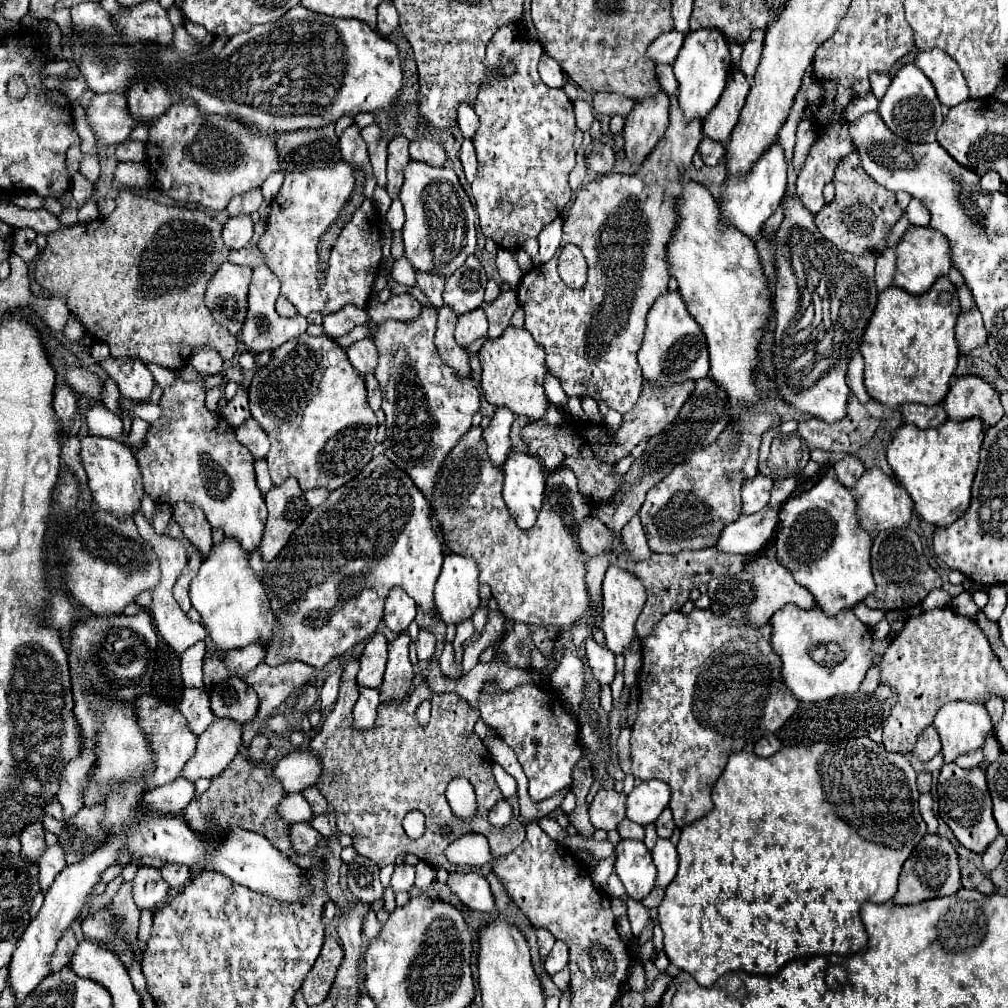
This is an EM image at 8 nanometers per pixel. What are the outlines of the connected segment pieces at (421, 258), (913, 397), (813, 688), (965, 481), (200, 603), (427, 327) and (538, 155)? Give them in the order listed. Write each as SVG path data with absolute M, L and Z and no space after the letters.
M409 161L399 199L405 207L405 257L417 273L437 273L449 277L459 269L477 245L475 209L463 191L455 171Z
M939 277L923 295L909 295L899 287L881 291L861 343L867 393L887 407L905 403L935 405L943 401L959 359L955 337L959 313L957 291L947 277Z
M785 605L777 613L773 613L771 627L773 627L773 631L771 631L769 643L771 643L773 653L779 653L779 657L781 657L781 679L787 685L787 689L793 693L793 697L797 697L797 701L815 703L815 701L831 699L841 693L853 695L859 691L859 685L861 685L867 669L873 663L873 655L869 649L871 631L869 631L869 627L863 625L863 633L861 633L861 621L855 617L855 613L851 609L845 609L843 613L829 617L821 609L805 611L805 609L799 609L797 605Z
M981 419L945 421L945 425L933 429L919 429L917 425L905 423L897 429L897 435L887 447L887 461L907 489L915 503L915 511L937 527L947 527L969 507L971 485L979 463L979 451L983 443Z
M227 537L223 539L221 545L213 545L213 549L205 557L197 577L191 581L191 605L199 611L201 623L207 629L207 635L213 641L213 647L221 653L227 653L233 649L243 649L251 643L265 645L265 651L267 651L273 643L275 631L279 629L277 619L273 617L273 613L269 609L269 599L265 595L265 589L263 589L261 581L257 579L255 571L249 567L247 553L241 549L241 545L237 541L231 541Z
M423 307L415 321L387 321L375 331L375 345L379 349L375 377L383 393L385 455L411 477L429 503L433 503L437 473L441 471L445 457L471 429L473 417L479 411L477 385L471 377L457 377L457 373L441 361L433 343L435 329L437 309Z
M507 25L499 29L487 43L485 63L497 69L507 61L513 61L517 69L511 77L495 77L491 83L483 85L475 103L475 113L479 115L481 125L473 139L479 169L475 181L471 183L471 195L477 205L483 235L491 237L501 249L511 251L519 249L529 237L537 237L543 227L553 223L563 213L563 209L569 205L573 197L573 191L567 183L567 177L575 167L573 137L577 125L573 103L569 101L563 89L551 89L539 79L537 61L541 55L543 47L539 43L517 37L517 25Z

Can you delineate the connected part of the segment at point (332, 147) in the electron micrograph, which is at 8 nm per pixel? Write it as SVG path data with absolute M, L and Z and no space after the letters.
M327 125L323 129L277 135L281 171L333 165L333 161L339 159L339 137L333 129L335 125Z

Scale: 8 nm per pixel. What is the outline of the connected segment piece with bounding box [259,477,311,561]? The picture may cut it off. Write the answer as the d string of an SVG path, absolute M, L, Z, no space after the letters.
M293 477L287 479L283 485L271 487L265 495L265 503L269 517L259 551L263 561L273 561L311 509L303 499L303 491L297 479Z

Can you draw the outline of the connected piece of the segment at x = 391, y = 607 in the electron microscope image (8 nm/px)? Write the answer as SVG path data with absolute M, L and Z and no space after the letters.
M393 589L385 603L385 625L395 633L403 633L407 631L415 615L417 615L415 601L403 589Z

